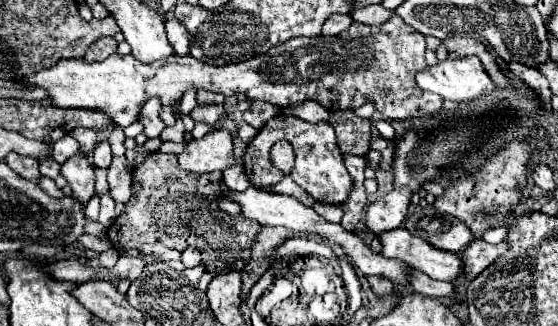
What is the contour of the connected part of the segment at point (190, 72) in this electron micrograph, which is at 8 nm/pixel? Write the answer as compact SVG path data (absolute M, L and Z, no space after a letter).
M392 16L386 24L382 26L366 26L360 22L354 22L346 32L340 36L316 36L316 38L290 38L284 44L278 44L276 48L270 50L270 54L256 56L252 60L244 60L238 64L226 64L226 66L212 66L206 62L200 62L192 56L178 56L172 54L164 60L144 64L132 56L120 56L112 54L102 62L86 62L86 60L60 60L54 66L32 74L30 78L22 78L24 84L44 88L48 92L48 98L52 106L58 108L86 108L86 110L98 110L104 112L112 120L113 130L108 141L112 144L112 154L114 156L124 156L124 128L136 122L140 114L140 106L152 98L160 96L162 98L162 122L166 126L172 126L176 122L172 114L172 104L182 98L182 94L188 88L206 88L224 96L232 94L246 94L250 100L264 100L270 104L276 104L280 108L286 106L298 106L306 100L316 100L322 104L326 110L352 110L362 106L364 102L372 100L376 110L386 118L386 120L410 120L410 118L420 118L426 114L432 114L442 108L443 99L434 93L416 88L414 74L426 66L424 60L424 50L426 42L420 32L410 28L406 22L402 22L398 16Z

